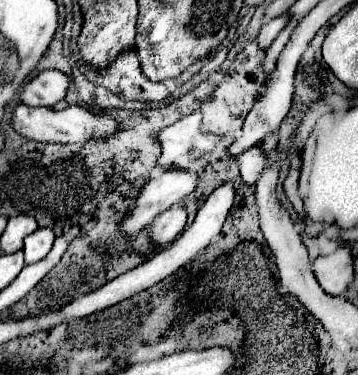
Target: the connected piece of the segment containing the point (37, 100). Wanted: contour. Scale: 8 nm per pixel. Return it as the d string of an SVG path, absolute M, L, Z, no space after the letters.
M43 71L21 93L21 103L29 107L53 107L63 101L69 89L69 79L61 71Z

